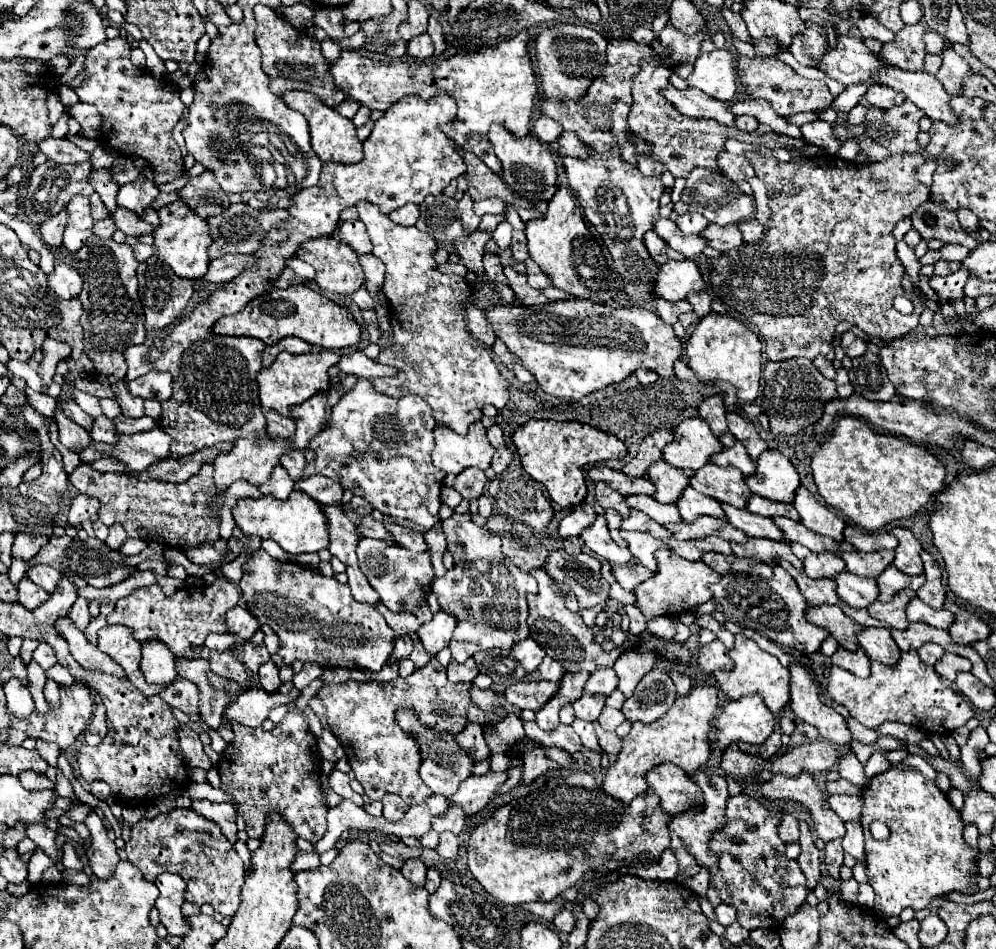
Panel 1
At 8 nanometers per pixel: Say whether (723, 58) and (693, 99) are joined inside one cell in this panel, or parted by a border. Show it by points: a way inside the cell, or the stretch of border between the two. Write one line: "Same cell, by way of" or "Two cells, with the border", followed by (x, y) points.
Two cells, with the border (688, 87), (700, 89), (701, 92), (704, 92), (708, 97), (712, 97), (712, 99), (730, 103)

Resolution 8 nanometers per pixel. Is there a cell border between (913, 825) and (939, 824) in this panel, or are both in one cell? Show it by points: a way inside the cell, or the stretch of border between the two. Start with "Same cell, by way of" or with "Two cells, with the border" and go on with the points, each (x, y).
Same cell, by way of (922, 816)

